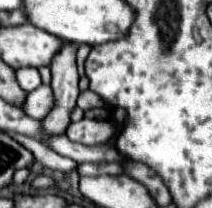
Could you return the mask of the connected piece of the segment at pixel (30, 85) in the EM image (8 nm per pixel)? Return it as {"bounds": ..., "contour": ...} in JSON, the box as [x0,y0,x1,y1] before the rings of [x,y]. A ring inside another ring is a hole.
{"bounds":[16,67,42,91],"contour":[[[22,67],[22,69],[18,69],[16,71],[16,81],[18,81],[18,85],[24,89],[24,91],[34,91],[42,81],[40,81],[40,73],[38,73],[38,69],[34,69],[34,67]]]}

